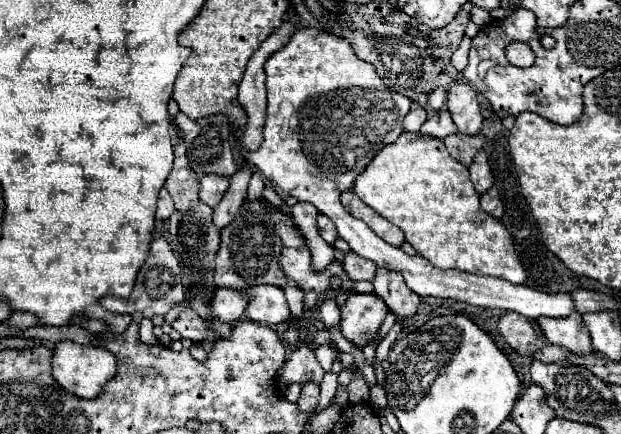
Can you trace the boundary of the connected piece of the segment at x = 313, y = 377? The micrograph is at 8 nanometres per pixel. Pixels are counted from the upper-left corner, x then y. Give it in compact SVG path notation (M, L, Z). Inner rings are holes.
M301 344L283 364L283 368L277 372L275 380L277 384L283 388L297 382L297 384L305 384L305 382L315 382L321 384L325 370L321 368L321 364L317 362L313 350L309 344Z

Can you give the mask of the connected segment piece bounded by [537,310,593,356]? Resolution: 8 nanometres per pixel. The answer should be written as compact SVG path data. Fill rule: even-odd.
M577 310L565 318L539 318L537 322L551 344L563 346L577 356L593 354L591 336L587 336L587 326Z

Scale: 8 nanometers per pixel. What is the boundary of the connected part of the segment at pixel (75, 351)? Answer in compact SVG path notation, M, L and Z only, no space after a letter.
M57 342L53 352L53 378L71 394L81 398L95 398L103 392L105 384L117 374L117 360L113 352L97 346L81 346L75 342Z

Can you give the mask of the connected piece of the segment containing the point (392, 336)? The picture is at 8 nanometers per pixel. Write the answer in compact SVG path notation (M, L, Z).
M397 320L395 324L393 324L393 328L389 330L389 334L379 342L379 346L377 346L377 362L381 362L381 360L387 360L387 356L389 356L389 350L391 350L391 346L393 346L393 342L397 340L397 336L401 334L401 324L403 324L405 320Z

